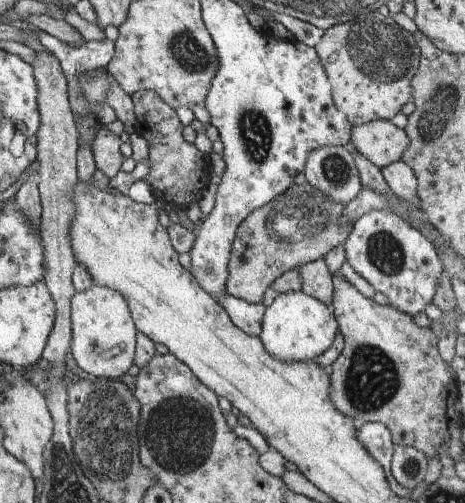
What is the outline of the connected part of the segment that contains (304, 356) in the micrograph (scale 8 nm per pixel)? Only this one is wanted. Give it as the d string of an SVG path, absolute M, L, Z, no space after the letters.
M298 290L279 293L273 303L266 307L259 338L265 346L265 350L273 358L283 360L283 362L307 362L321 356L333 344L337 330L338 324L335 320L333 307L323 304L321 300L309 296L302 290Z

